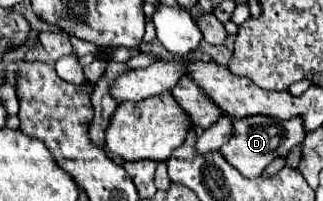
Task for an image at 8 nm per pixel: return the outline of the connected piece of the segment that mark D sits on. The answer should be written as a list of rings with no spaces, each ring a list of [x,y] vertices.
[[[253,115],[253,117],[245,117],[245,119],[239,119],[239,121],[233,121],[233,125],[235,125],[235,135],[219,151],[247,179],[259,177],[263,173],[263,169],[271,161],[275,161],[277,157],[287,157],[289,151],[295,145],[303,143],[303,139],[307,135],[307,129],[305,129],[301,117],[279,121],[277,117]]]

